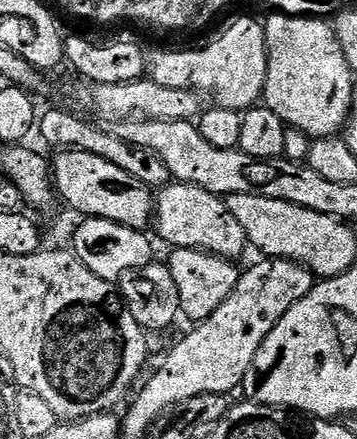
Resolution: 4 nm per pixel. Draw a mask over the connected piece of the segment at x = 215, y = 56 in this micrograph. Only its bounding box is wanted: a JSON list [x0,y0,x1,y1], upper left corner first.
[147,16,268,113]

